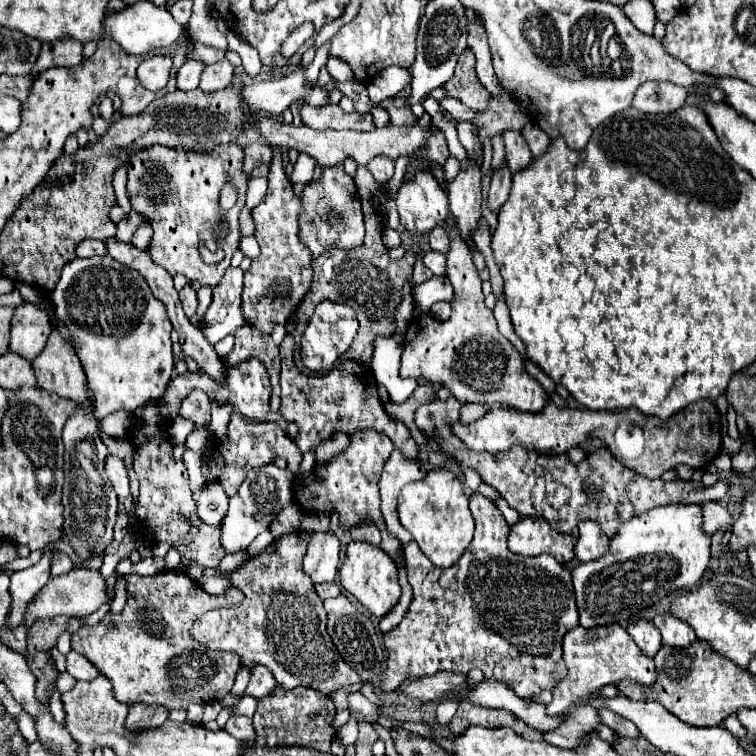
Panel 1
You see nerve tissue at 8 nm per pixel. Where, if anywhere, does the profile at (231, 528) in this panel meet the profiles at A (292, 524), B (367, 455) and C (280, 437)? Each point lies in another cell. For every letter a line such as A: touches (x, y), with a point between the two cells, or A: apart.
A: touches (277, 513)
B: touches (292, 487)
C: touches (245, 476)

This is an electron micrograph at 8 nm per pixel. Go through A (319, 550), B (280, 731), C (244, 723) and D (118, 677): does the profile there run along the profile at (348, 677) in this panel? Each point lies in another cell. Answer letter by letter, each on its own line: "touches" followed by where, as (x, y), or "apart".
A: touches (302, 560)
B: touches (304, 686)
C: apart
D: touches (215, 609)

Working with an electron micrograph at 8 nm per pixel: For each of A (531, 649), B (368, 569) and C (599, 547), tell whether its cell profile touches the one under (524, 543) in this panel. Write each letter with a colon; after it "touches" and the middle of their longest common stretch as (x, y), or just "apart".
A: touches (530, 555)
B: apart
C: touches (575, 543)

